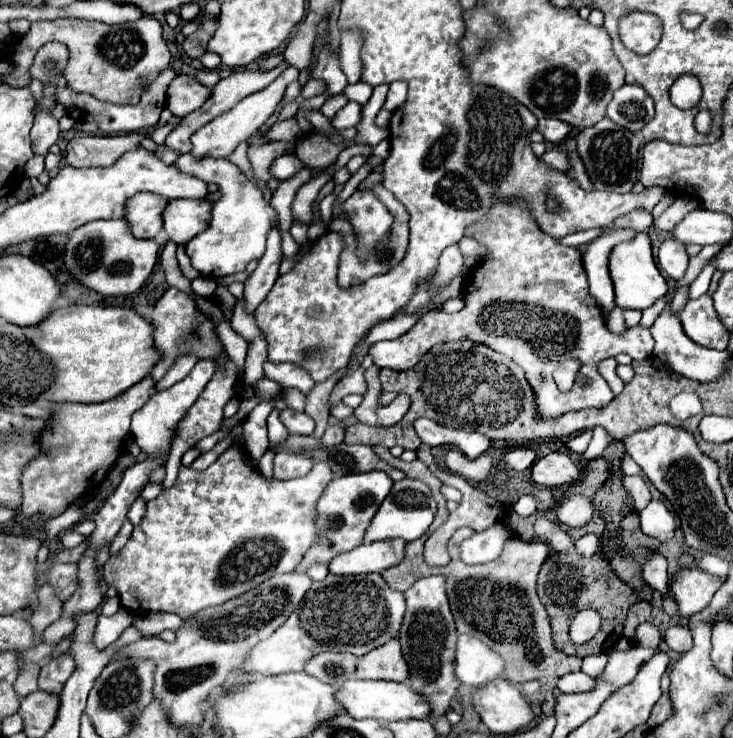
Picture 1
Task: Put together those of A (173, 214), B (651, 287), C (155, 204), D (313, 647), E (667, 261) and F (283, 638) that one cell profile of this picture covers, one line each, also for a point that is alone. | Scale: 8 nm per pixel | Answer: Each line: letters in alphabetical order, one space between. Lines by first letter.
A
B
C
D F
E

